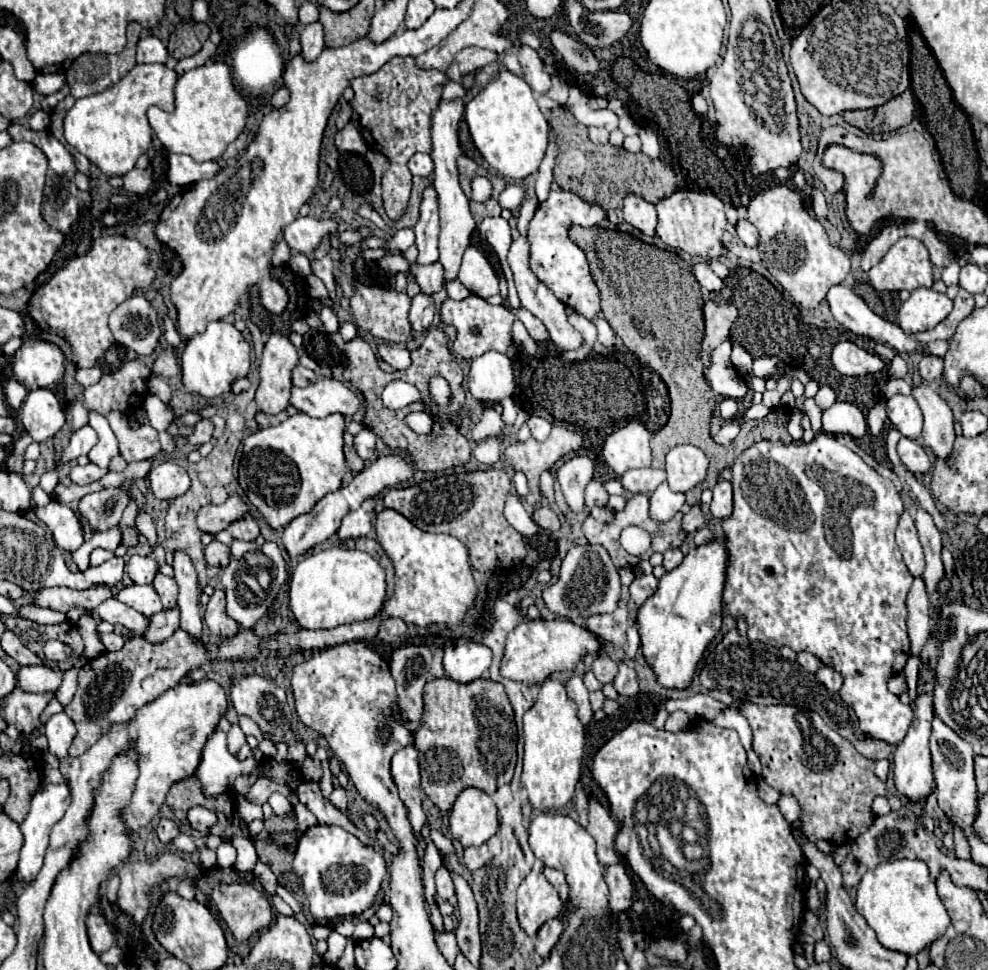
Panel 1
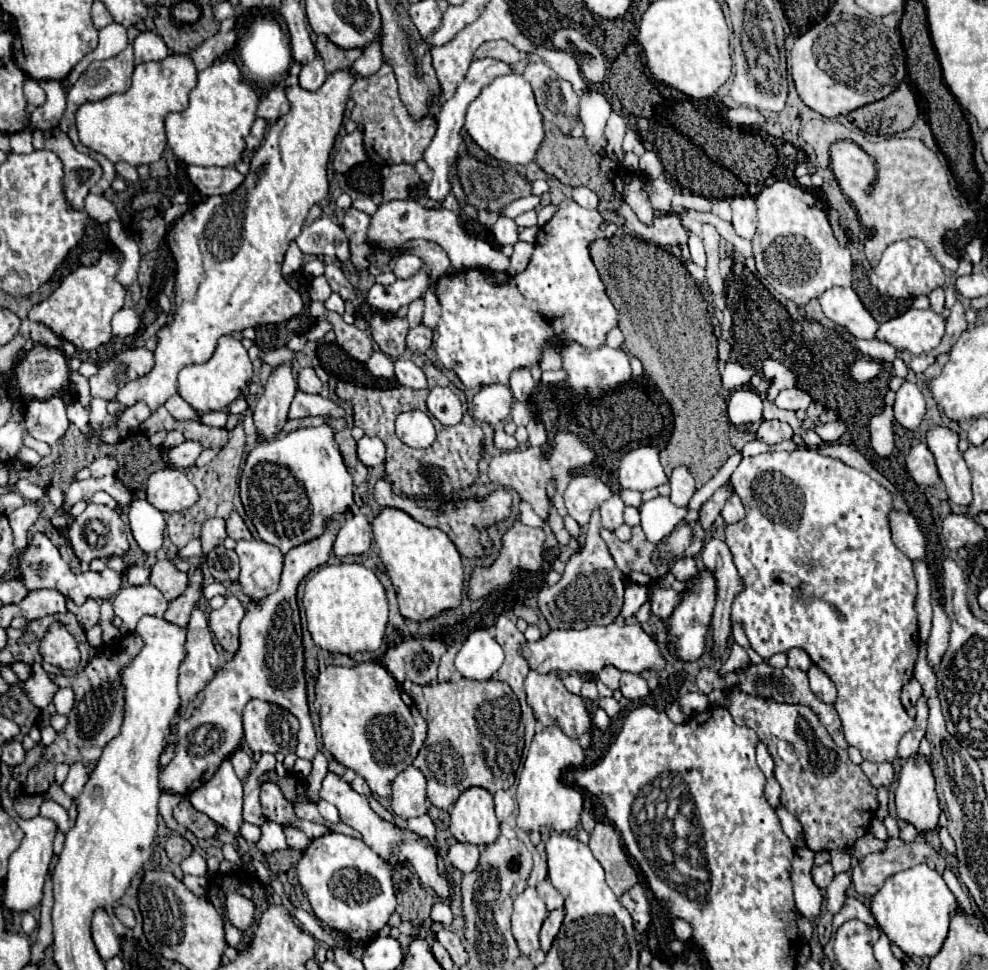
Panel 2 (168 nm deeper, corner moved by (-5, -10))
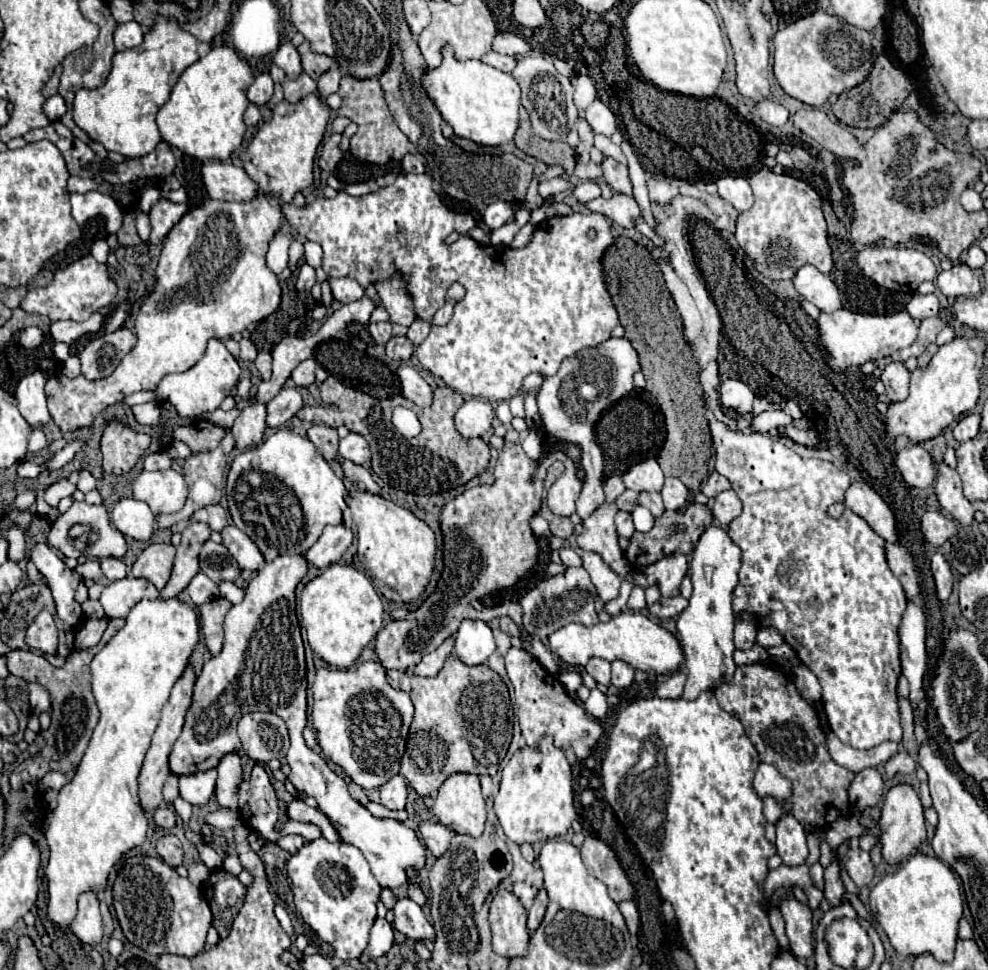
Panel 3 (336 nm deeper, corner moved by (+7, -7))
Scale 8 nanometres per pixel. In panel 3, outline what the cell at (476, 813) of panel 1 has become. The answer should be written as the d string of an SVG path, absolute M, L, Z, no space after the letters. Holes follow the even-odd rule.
M455 773L441 785L433 813L439 823L455 833L479 837L485 829L487 809L481 795L479 777L469 773Z

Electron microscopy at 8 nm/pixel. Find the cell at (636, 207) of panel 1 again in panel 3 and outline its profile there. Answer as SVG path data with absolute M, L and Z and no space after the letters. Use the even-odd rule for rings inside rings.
M605 159L603 161L603 177L605 181L617 191L617 193L623 193L623 195L633 195L631 193L631 179L629 179L629 173L627 173L627 167L617 163L615 159Z

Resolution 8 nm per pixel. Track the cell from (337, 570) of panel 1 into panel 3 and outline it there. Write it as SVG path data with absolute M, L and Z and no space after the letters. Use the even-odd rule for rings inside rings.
M329 565L301 591L301 615L313 653L331 667L351 667L383 625L383 603L371 581L355 567Z

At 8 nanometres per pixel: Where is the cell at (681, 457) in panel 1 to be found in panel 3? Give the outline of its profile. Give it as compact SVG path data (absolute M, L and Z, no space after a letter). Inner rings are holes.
M667 477L665 479L661 495L663 495L665 509L673 509L673 511L683 509L687 505L687 499L689 499L687 487L677 477Z

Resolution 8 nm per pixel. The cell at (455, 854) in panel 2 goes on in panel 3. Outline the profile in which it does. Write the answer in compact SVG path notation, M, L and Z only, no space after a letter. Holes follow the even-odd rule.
M421 823L419 827L423 839L425 839L425 847L433 853L433 857L441 857L449 851L451 839L453 839L453 831L447 829L441 823Z

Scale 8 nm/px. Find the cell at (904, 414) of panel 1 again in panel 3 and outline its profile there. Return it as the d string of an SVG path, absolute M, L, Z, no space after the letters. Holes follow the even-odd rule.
M901 361L897 363L889 363L883 369L881 381L885 383L885 395L889 399L889 403L897 403L897 401L905 401L905 397L909 395L909 371L905 369L905 365Z

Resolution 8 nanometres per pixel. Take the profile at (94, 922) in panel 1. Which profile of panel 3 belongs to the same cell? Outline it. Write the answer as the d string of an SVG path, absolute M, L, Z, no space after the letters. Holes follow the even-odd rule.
M81 893L79 911L71 923L71 931L87 945L95 947L103 941L103 925L99 915L99 901L95 893Z

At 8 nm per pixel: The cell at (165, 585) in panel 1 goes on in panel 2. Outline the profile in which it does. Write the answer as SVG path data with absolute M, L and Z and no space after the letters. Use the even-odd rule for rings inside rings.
M157 560L151 568L149 582L163 592L163 596L171 602L173 598L181 596L187 588L187 574L177 570L171 560Z

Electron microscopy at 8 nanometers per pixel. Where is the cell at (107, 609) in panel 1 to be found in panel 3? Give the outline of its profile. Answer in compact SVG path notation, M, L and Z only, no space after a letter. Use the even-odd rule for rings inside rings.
M145 599L137 603L127 615L125 627L113 635L113 639L97 653L91 661L93 673L93 695L101 713L97 729L89 741L89 747L77 767L75 777L67 783L57 795L57 807L51 815L51 823L47 829L47 845L49 845L49 863L45 867L47 877L47 915L49 921L61 931L71 929L71 921L77 913L77 897L85 891L99 893L107 887L107 877L115 863L133 847L143 845L147 835L147 817L139 801L137 779L143 765L143 757L149 749L153 731L159 721L161 707L169 699L171 687L177 677L183 673L187 665L187 657L199 641L199 623L197 613L179 599Z

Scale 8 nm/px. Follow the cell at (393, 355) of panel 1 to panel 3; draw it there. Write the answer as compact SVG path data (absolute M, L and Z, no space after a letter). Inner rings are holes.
M401 365L397 369L397 377L401 381L401 391L407 399L411 399L417 405L431 405L431 399L433 399L431 387L413 367Z

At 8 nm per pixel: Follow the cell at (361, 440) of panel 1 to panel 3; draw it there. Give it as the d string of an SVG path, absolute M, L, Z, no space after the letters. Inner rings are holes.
M349 433L345 439L339 441L339 455L357 465L365 465L371 461L369 443L357 433Z

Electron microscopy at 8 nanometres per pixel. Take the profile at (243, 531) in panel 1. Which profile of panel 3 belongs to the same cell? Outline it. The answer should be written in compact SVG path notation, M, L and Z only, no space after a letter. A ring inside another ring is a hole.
M209 505L205 509L199 509L197 513L193 513L193 517L197 521L203 521L207 523L213 531L223 531L227 525L229 525L229 519L227 519L227 513L221 505Z

